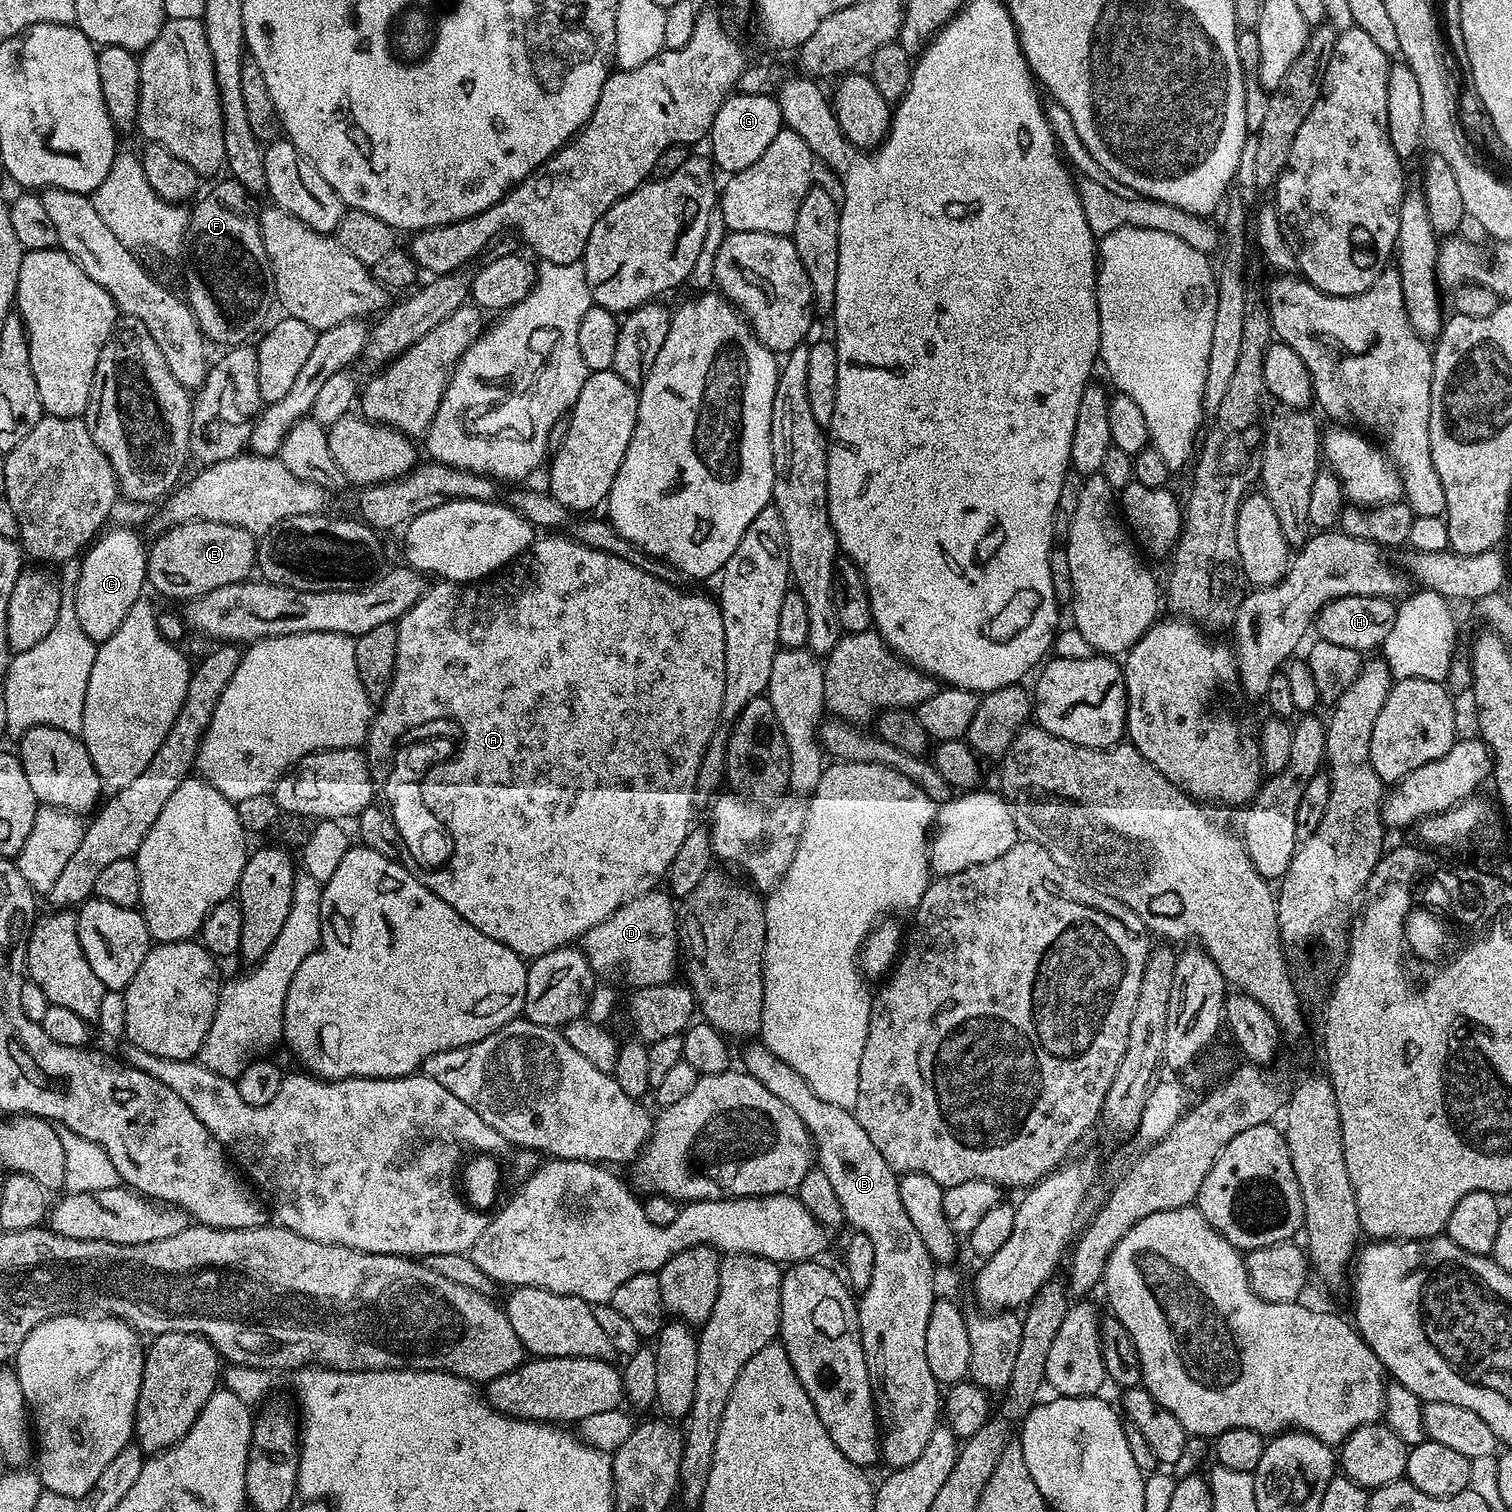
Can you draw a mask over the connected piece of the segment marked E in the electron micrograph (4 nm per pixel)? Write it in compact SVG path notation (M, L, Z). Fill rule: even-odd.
M191 520L159 533L155 539L147 549L147 583L172 600L187 602L210 590L218 590L218 586L237 584L249 579L256 568L257 537L238 526Z

